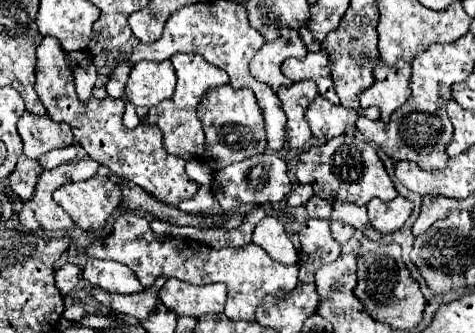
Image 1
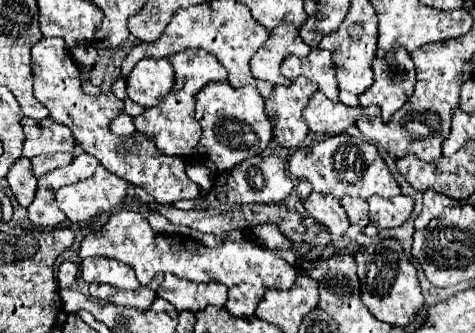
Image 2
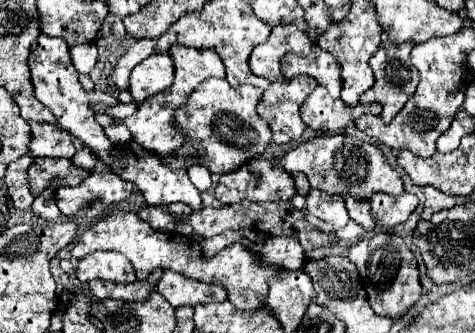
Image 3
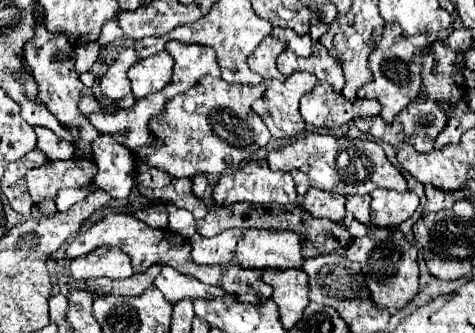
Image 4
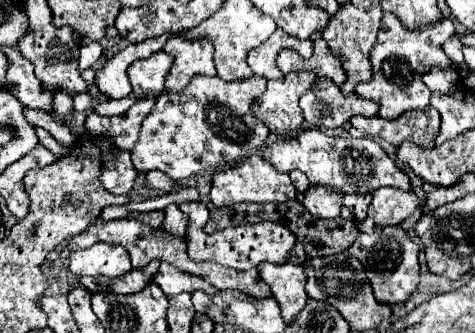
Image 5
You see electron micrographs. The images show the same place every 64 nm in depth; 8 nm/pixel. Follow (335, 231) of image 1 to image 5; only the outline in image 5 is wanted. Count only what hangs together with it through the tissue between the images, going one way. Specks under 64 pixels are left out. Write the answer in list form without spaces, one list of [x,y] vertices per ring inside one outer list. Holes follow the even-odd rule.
[[[310,186],[304,192],[304,208],[316,218],[336,218],[342,208],[342,192],[336,188]]]

